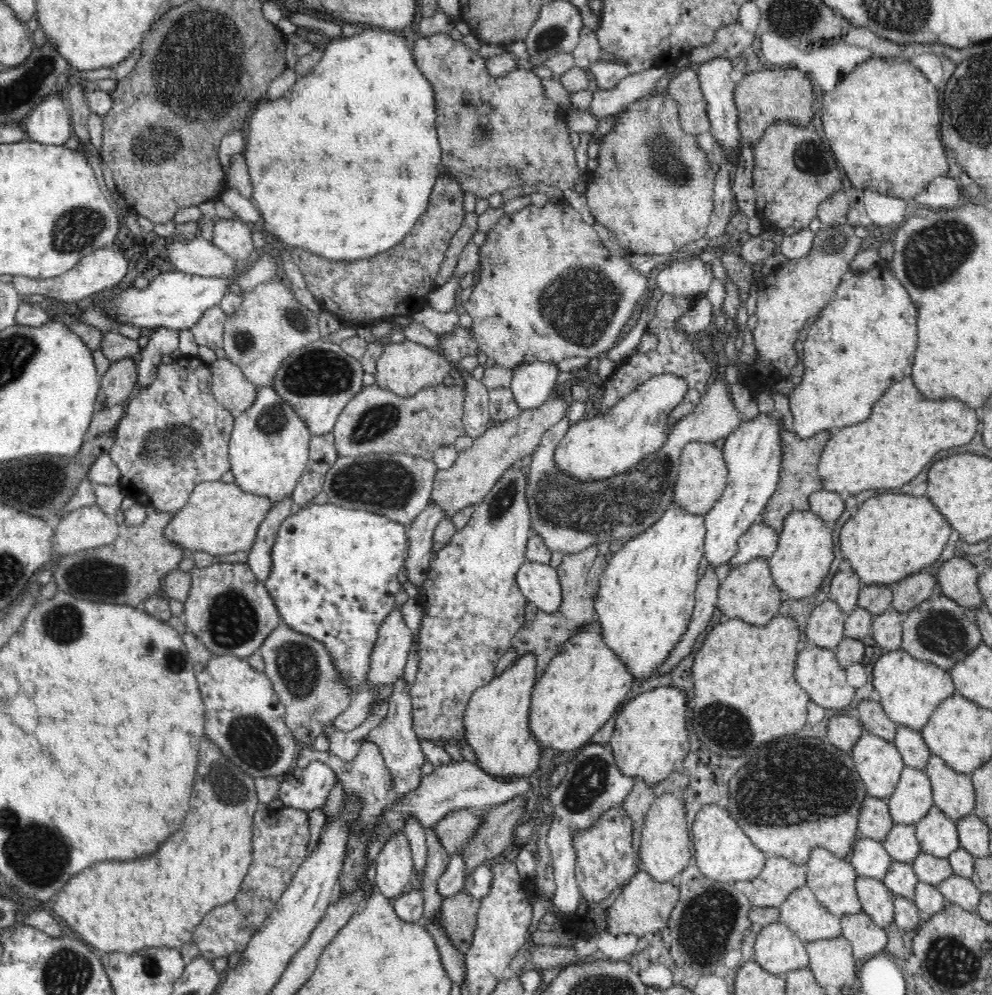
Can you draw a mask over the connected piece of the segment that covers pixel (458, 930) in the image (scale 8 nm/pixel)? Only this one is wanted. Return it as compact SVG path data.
M462 890L445 898L437 914L439 924L450 943L464 954L470 950L474 940L473 932L480 903L480 899L474 898L467 890Z

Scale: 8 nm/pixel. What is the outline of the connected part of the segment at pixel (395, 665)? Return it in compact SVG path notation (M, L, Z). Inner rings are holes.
M398 606L389 612L389 615L379 626L377 641L375 642L372 654L370 654L370 670L368 670L368 674L366 674L366 687L376 693L368 712L372 713L373 706L376 703L389 700L394 683L402 677L404 666L408 658L408 651L412 644L411 635L410 629L408 629L408 626L402 618L401 608Z

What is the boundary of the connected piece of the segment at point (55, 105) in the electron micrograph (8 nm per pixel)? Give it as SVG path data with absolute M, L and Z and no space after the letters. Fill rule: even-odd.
M59 94L41 99L21 124L26 130L27 140L62 146L72 135L70 121Z

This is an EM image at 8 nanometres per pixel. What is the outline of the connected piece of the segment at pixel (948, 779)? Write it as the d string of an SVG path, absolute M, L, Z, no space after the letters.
M932 755L924 771L930 779L933 804L953 821L972 814L975 792L970 775L950 768L942 758Z

